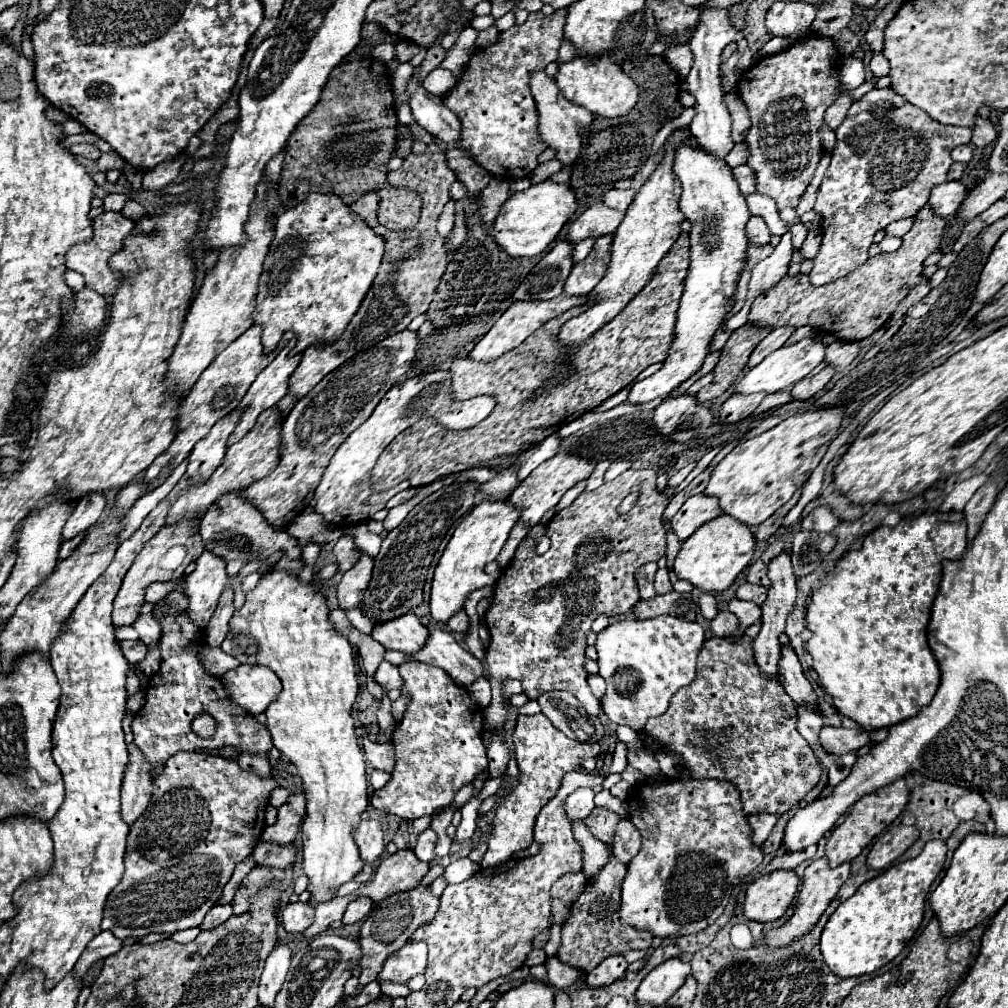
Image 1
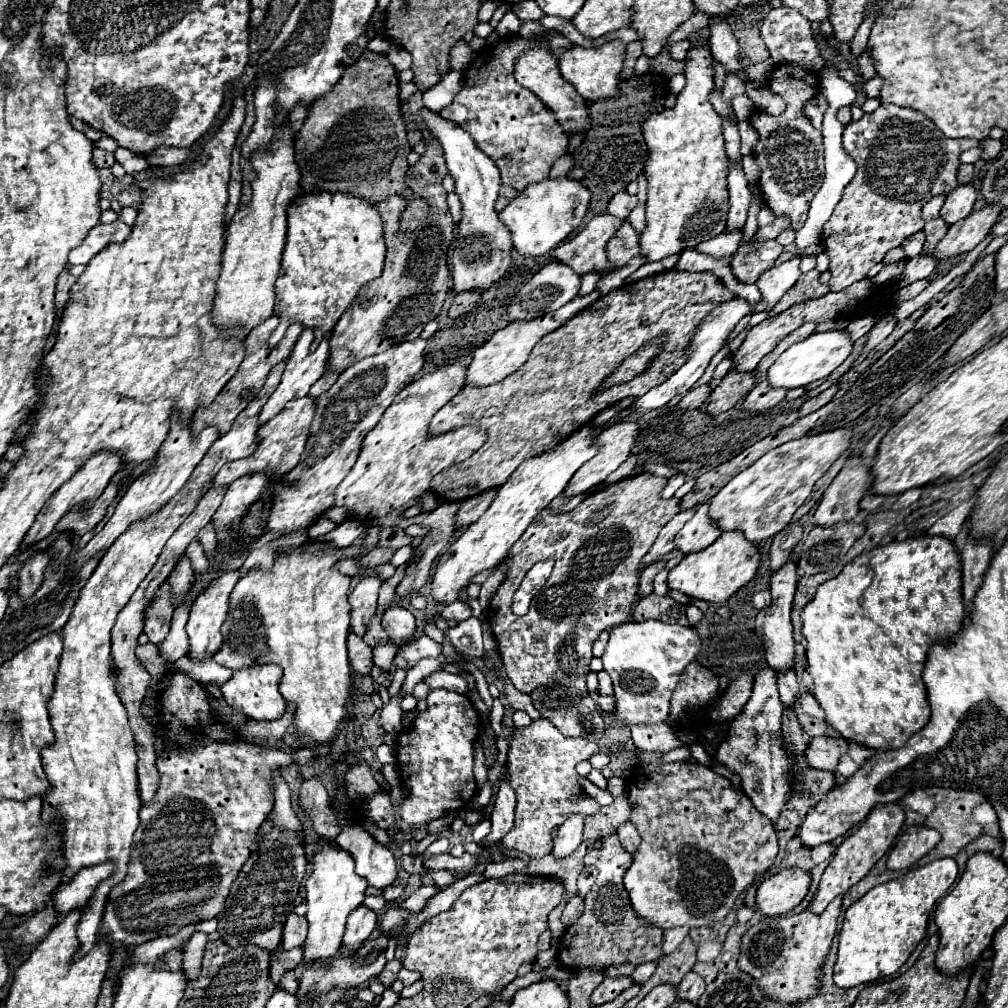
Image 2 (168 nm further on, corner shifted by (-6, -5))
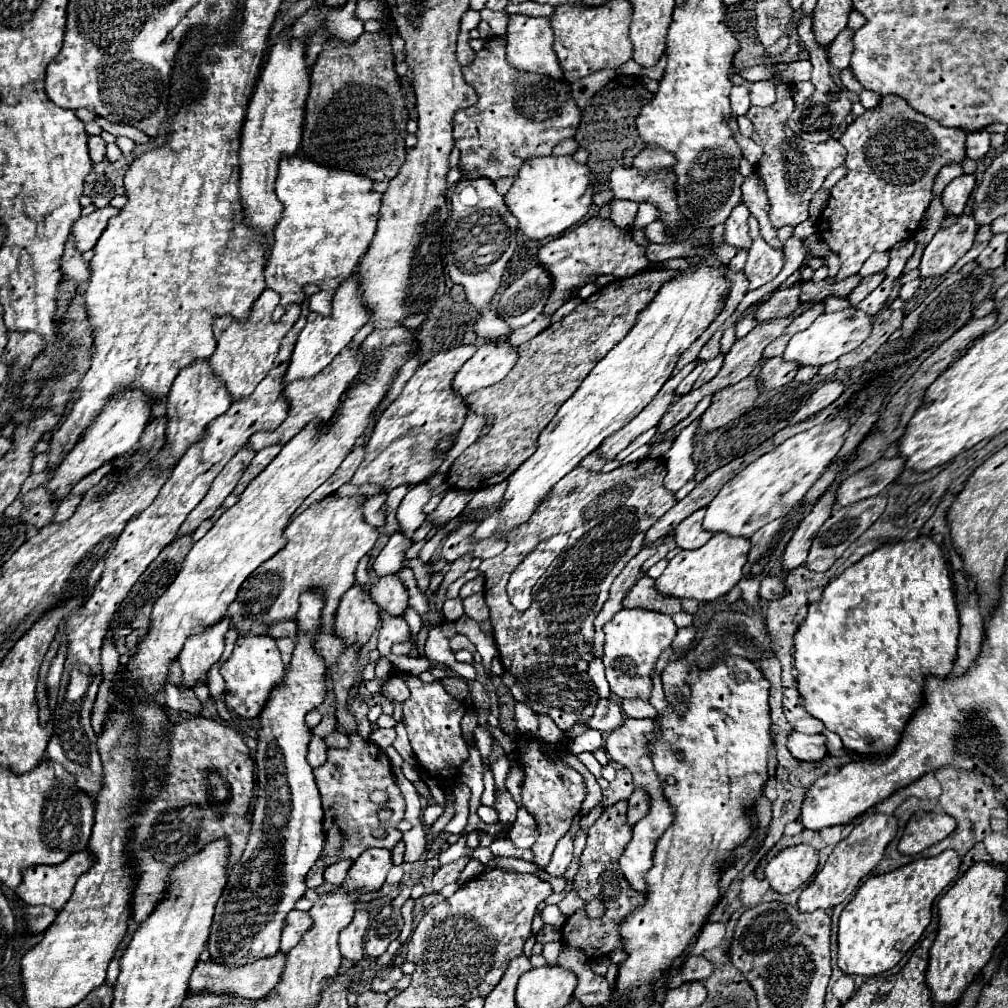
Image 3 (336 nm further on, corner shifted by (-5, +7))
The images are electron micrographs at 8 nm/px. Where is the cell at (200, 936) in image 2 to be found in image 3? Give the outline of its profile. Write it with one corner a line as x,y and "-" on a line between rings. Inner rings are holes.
277,952
275,956
265,956
259,958
251,964
245,966
225,966
223,964
215,964
213,960
199,960
199,964
195,966
193,974
191,974
191,982
189,982
189,992
223,992
223,994
231,994
231,996
243,996
243,998
251,998
257,1000
259,996
267,996
267,992
271,992
271,988
275,988
275,980
279,980
279,976
283,974
283,960
287,960
285,952

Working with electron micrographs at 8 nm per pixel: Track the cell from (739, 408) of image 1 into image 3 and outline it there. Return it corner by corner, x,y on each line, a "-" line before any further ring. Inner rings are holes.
771,358
763,364
761,368
761,380
763,380
763,388
765,390
775,390
785,386
787,382
791,382
797,374
799,366
793,362
785,362
781,358

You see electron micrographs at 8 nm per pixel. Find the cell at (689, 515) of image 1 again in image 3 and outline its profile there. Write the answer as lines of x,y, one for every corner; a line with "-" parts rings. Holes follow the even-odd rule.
699,508
697,512
693,512
691,516
687,516
677,528
675,528
675,544
683,550
695,550
703,544
707,544
707,540
711,538
711,532
703,530
701,522
705,516
705,508

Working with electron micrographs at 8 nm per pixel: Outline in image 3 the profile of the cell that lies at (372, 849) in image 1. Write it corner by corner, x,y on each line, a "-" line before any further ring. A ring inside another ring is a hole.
367,848
351,866
347,874
347,888
361,890
361,892
371,892
379,890
385,882
387,872
393,866
391,852
385,848

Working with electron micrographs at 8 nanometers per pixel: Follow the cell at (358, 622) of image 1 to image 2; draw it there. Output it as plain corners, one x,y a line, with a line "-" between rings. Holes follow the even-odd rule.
380,644
376,648
376,658
374,658
374,664
382,670
390,670
392,668
392,656
394,656
394,650
396,650
396,644

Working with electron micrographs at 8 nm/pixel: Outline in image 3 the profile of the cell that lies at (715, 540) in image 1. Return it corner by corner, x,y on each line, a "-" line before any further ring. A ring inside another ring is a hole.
723,532
711,536
711,540
697,550
681,550
675,558
669,560
665,572
655,580
655,588
665,596
677,598
695,598
699,602
713,602
725,596
741,578
741,568
747,562
749,554
747,538
733,538

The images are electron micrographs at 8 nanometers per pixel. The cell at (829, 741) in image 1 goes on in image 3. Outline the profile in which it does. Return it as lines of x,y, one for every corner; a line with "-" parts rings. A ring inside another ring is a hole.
791,732
787,740
789,752
797,760
805,762
817,762
827,754
825,746
825,736
823,734
801,734
801,732

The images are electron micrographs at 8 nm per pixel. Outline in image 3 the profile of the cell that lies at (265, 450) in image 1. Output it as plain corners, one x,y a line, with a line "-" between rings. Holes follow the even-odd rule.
343,348
343,352
339,356
333,358
333,362
319,372
313,378
305,378
305,380
295,380
291,384
285,386
283,390
283,398
289,404
289,414
283,420
283,424
279,428
275,428
273,432
257,432
249,438
247,446
251,446
251,450
259,452
265,446
273,446
273,444
285,444
289,442
303,426
307,426
311,420
319,418
319,420
329,420
335,412
335,406
339,404
341,394
347,390
347,384
353,380
353,376
361,370
361,364
357,362
357,348

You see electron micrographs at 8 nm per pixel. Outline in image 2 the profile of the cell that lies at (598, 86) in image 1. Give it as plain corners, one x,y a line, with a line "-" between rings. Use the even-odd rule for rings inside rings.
622,40
604,42
602,46
594,46
594,48
572,46
572,48
564,50
562,56
558,58
560,74
588,102
616,100
618,98
618,74
622,72
622,64
624,64
624,50
626,50
626,44

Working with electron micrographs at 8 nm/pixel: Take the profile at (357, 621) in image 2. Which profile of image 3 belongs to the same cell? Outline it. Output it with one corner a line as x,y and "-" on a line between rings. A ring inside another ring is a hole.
351,586
337,608
335,614
335,634
343,636
347,644
365,644
379,622
379,606
363,590
363,586

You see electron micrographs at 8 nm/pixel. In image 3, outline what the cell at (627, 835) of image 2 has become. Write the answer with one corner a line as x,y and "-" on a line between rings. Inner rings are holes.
635,790
629,798
629,808
627,808
627,824
635,826
637,820
641,820
649,810
649,798
647,792
643,790

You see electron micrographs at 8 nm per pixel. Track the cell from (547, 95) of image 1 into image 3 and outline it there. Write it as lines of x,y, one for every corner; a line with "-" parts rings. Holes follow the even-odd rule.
509,16
509,28
507,28
507,62
523,72
535,72
541,76
551,76
559,82
563,82
563,72
557,62
557,56
551,48
553,44
553,30
547,18
531,18
531,16

